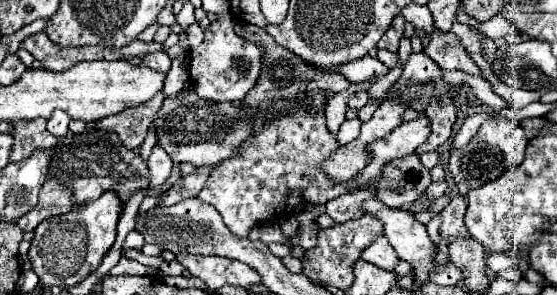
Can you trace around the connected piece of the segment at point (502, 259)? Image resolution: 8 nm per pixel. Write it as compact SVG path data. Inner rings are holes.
M490 254L490 256L486 258L486 264L488 264L488 268L490 268L492 272L496 272L496 274L511 266L519 267L519 262L514 260L512 256L508 256L508 254Z

